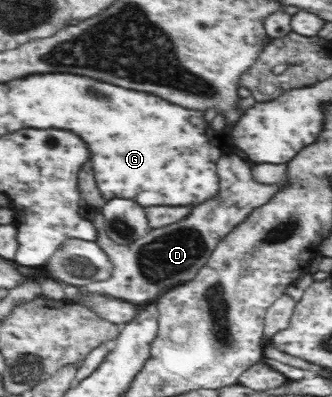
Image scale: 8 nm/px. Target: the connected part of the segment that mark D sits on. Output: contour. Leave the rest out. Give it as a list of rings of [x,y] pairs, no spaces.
[[[233,153],[231,156],[223,156],[217,162],[217,174],[221,188],[218,188],[219,194],[213,197],[213,200],[209,199],[205,204],[193,207],[189,215],[180,222],[150,229],[145,236],[137,238],[131,244],[113,242],[105,233],[105,229],[97,226],[99,238],[96,243],[109,256],[114,268],[109,279],[80,286],[80,290],[122,298],[136,305],[155,302],[163,292],[192,279],[201,267],[208,264],[212,250],[215,250],[220,240],[223,240],[237,224],[244,222],[253,209],[268,204],[281,188],[279,184],[261,184],[253,179],[250,166]]]

